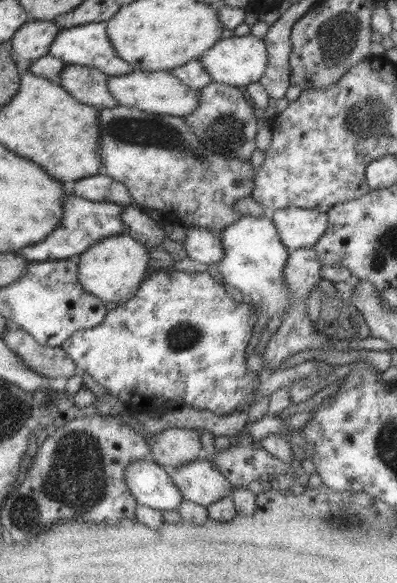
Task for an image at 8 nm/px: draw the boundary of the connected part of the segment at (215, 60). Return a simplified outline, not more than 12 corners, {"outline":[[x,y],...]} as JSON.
{"outline":[[219,39],[198,57],[211,82],[255,83],[263,39]]}

